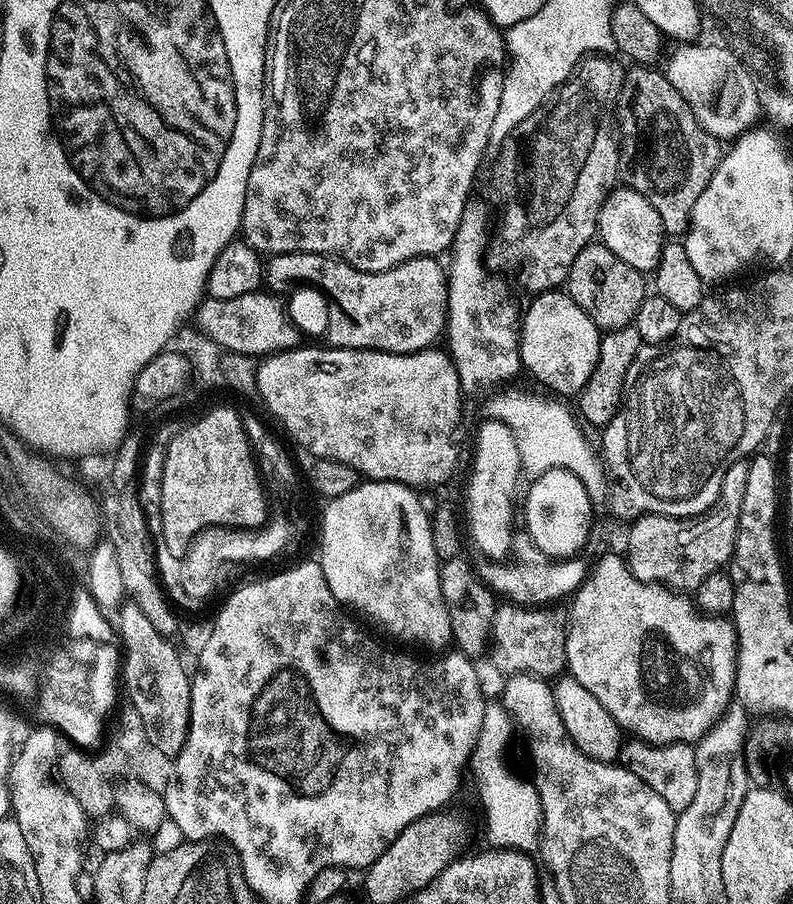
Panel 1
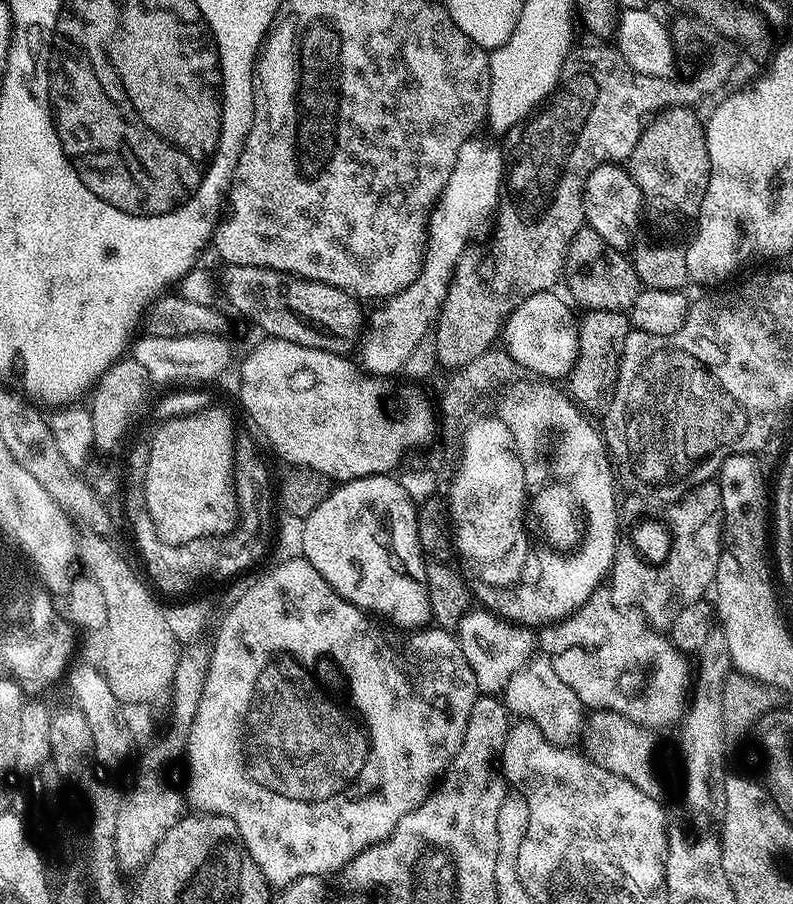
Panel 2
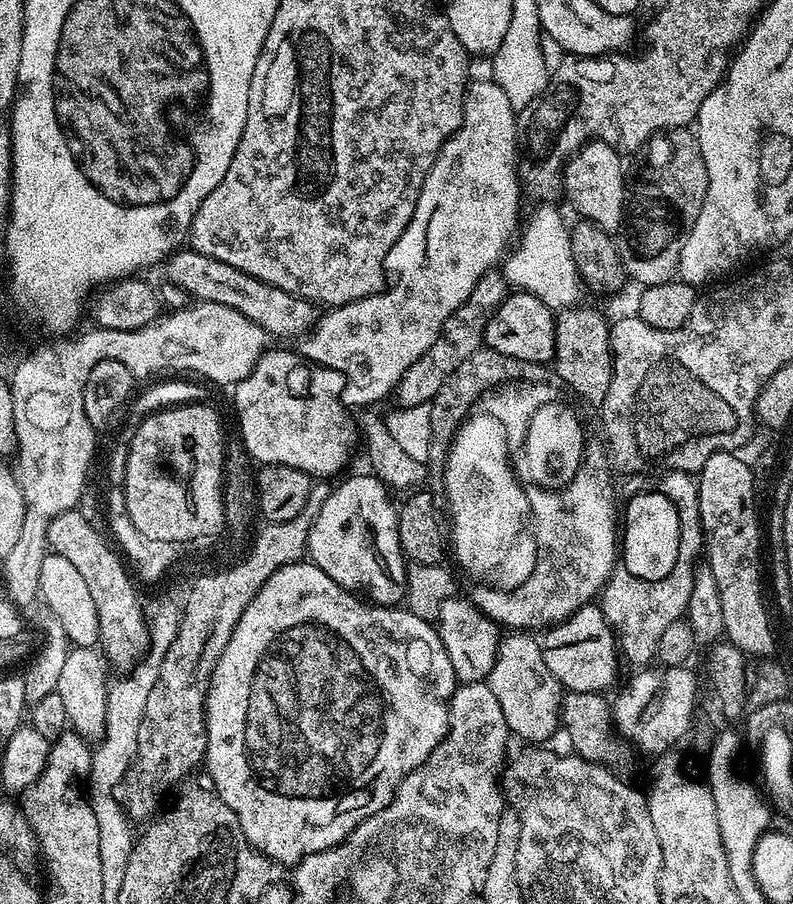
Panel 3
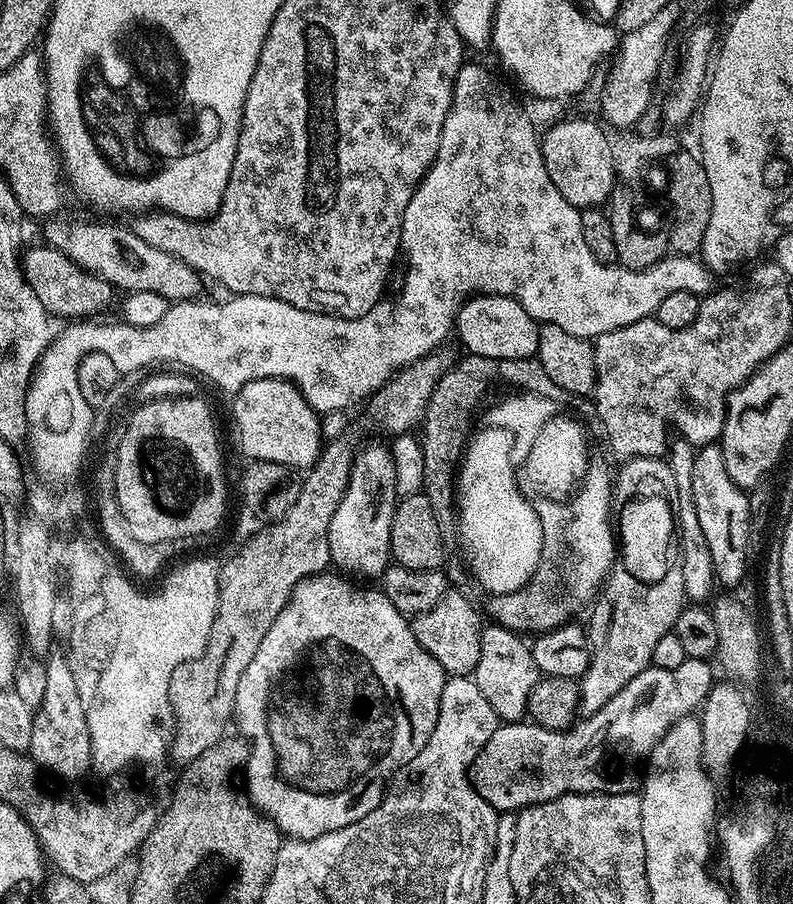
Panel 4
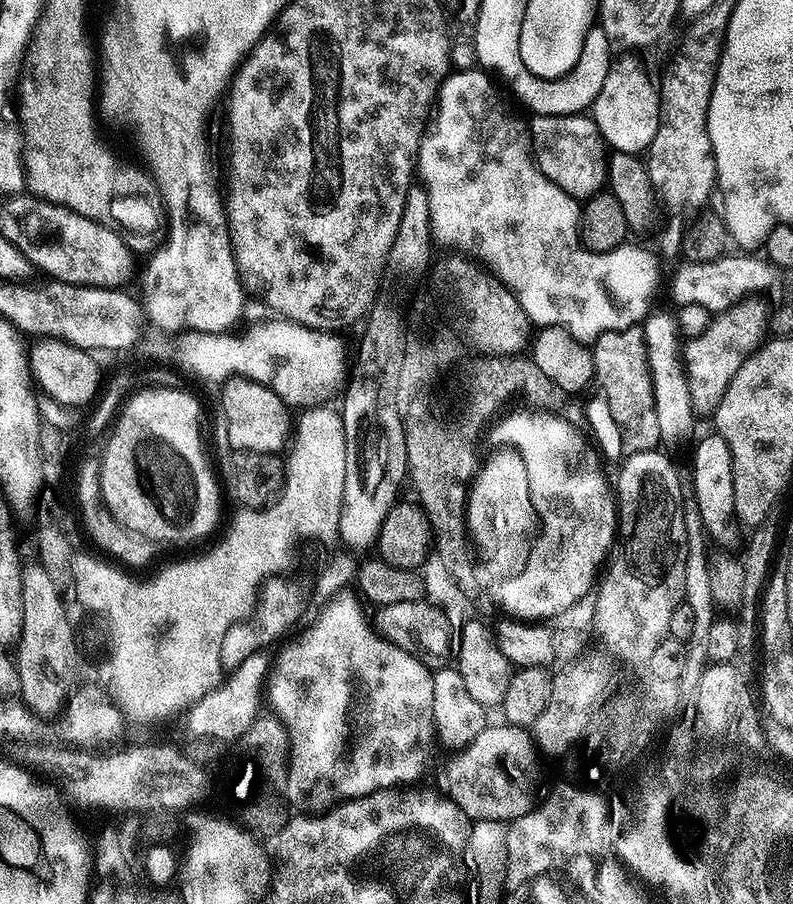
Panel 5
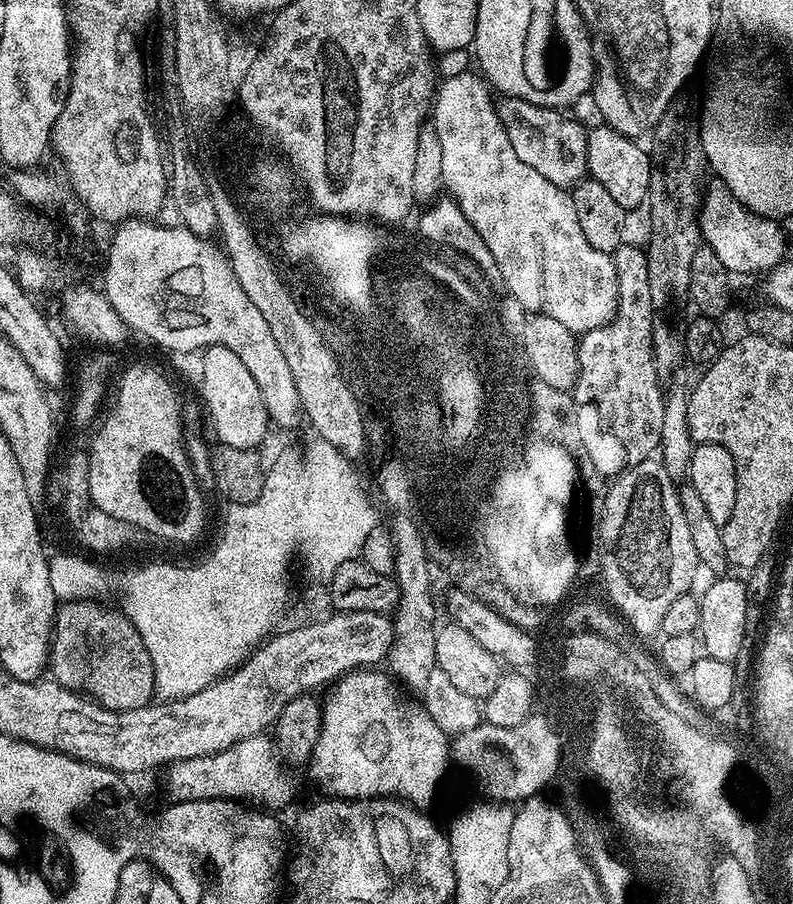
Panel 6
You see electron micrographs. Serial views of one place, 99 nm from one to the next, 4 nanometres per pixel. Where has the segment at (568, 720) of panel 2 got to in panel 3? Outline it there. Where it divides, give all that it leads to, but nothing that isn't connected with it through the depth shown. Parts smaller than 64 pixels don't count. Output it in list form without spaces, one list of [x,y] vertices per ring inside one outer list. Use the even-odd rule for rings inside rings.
[[[521,630],[505,635],[486,682],[494,690],[494,698],[498,698],[498,706],[502,706],[509,733],[540,746],[548,742],[561,723],[562,685],[550,674],[550,666],[546,666],[541,641],[532,636],[535,635]]]

